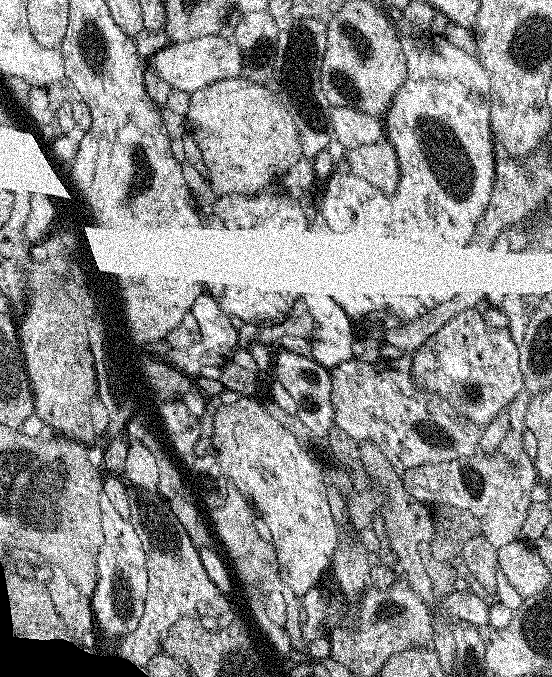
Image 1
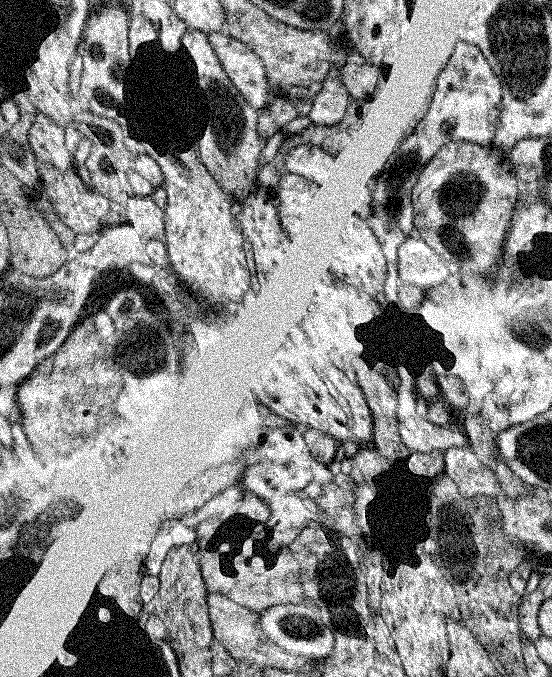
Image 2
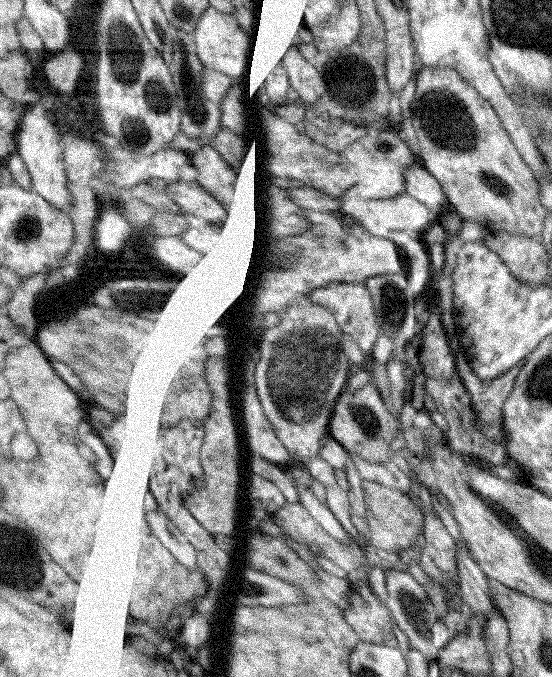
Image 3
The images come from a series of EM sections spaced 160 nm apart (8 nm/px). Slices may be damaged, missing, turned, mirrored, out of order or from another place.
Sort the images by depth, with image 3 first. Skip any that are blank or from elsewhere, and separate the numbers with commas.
3, 2, 1

